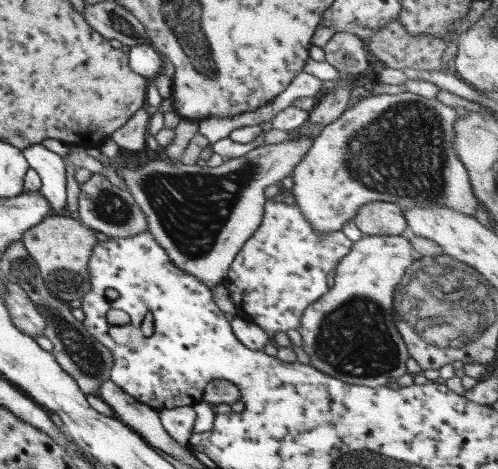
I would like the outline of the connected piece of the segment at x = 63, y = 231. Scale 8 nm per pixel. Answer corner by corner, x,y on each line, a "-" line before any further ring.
70,215
50,216
23,233
25,249
35,258
45,285
49,291
64,302
82,299
90,290
90,259
98,239
94,230

